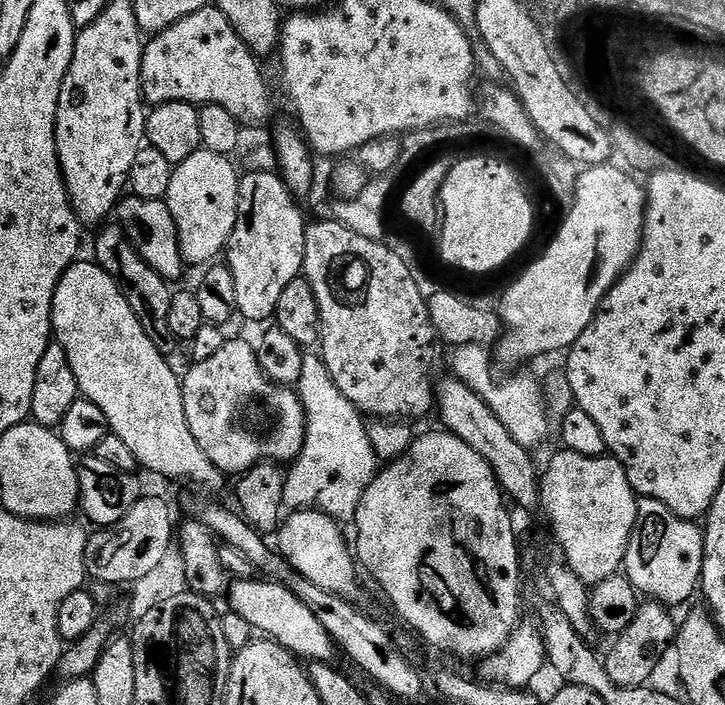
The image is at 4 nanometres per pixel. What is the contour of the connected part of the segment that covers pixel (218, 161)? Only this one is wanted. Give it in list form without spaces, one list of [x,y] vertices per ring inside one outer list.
[[[201,150],[173,167],[166,203],[176,223],[180,253],[189,265],[211,265],[227,249],[238,218],[240,189],[240,176],[232,162],[227,156]]]

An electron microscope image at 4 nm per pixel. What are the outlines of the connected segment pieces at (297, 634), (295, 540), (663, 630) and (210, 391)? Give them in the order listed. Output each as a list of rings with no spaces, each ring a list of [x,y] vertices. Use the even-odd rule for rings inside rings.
[[[263,578],[238,580],[227,589],[227,600],[227,607],[242,614],[242,618],[246,618],[246,622],[250,622],[250,626],[257,633],[281,644],[286,651],[301,661],[326,664],[335,661],[335,656],[338,656],[336,644],[330,638],[330,634],[326,634],[322,622],[318,622],[310,606],[298,602],[298,597],[286,590],[286,586]]]
[[[296,510],[292,516],[281,523],[274,536],[274,544],[280,555],[290,562],[290,566],[302,578],[314,582],[314,586],[322,586],[322,590],[330,590],[345,598],[355,597],[360,584],[356,581],[358,564],[354,559],[353,549],[344,541],[344,532],[339,523],[331,520],[325,512],[315,510]]]
[[[655,602],[641,603],[640,609],[634,614],[634,622],[626,626],[615,637],[612,649],[608,652],[608,657],[603,657],[605,670],[609,675],[610,682],[618,687],[642,687],[649,683],[650,678],[656,672],[656,667],[660,664],[660,659],[664,655],[669,655],[670,645],[675,641],[677,621],[672,621],[672,616],[667,607]]]
[[[225,339],[224,348],[200,363],[193,363],[188,373],[183,373],[182,387],[186,414],[192,420],[192,433],[206,450],[206,458],[225,474],[243,474],[261,462],[291,462],[302,450],[306,434],[306,418],[299,395],[291,387],[273,384],[256,357],[255,347],[244,340]]]

